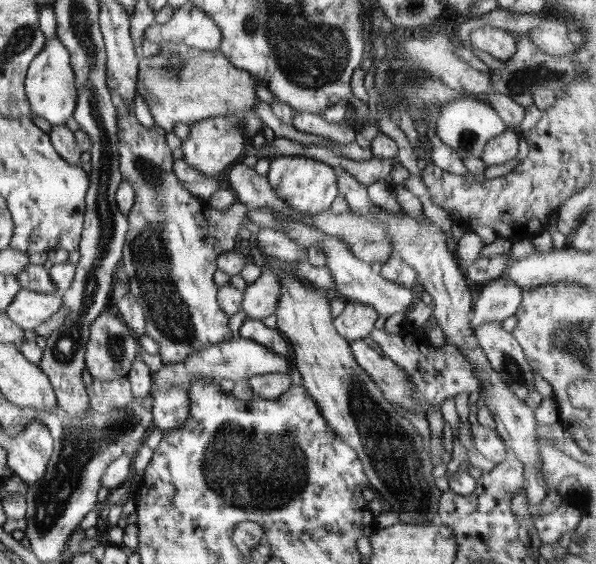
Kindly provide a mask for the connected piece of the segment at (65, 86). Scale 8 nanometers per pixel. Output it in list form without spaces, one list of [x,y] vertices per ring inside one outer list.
[[[57,37],[46,41],[43,50],[30,63],[24,81],[24,90],[31,112],[37,118],[47,120],[52,127],[66,124],[69,119],[73,118],[77,107],[77,88],[74,81],[75,72],[63,43]]]

